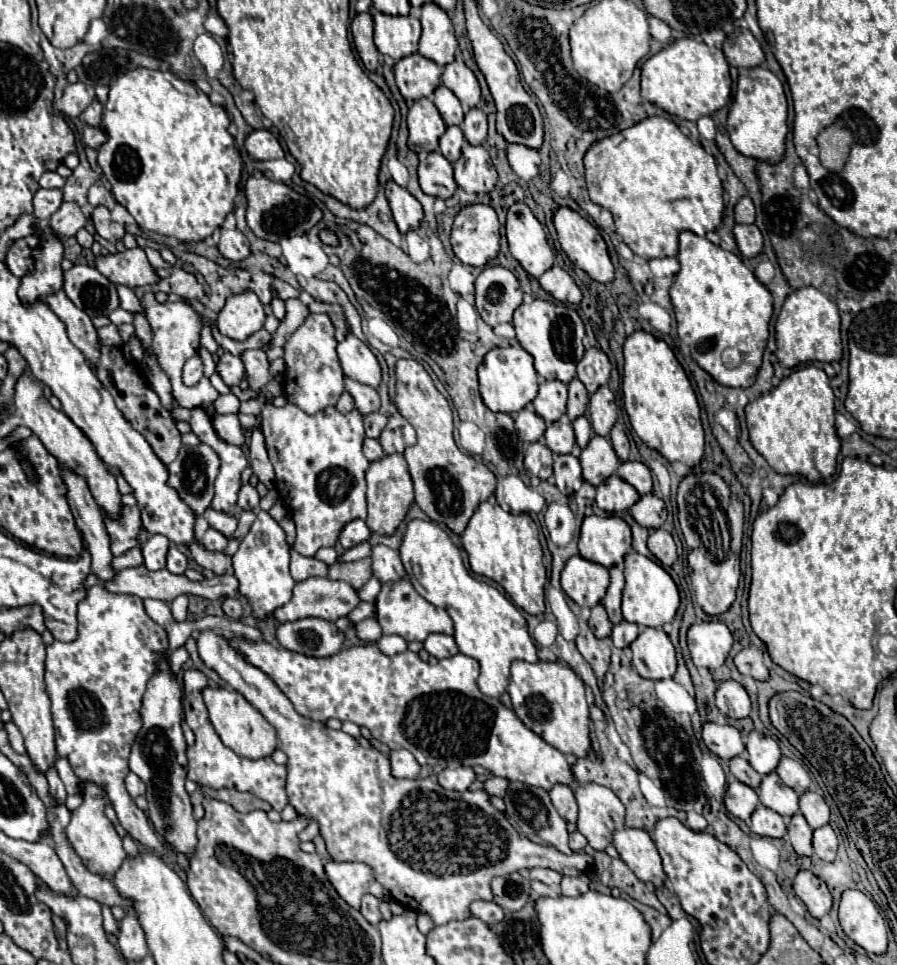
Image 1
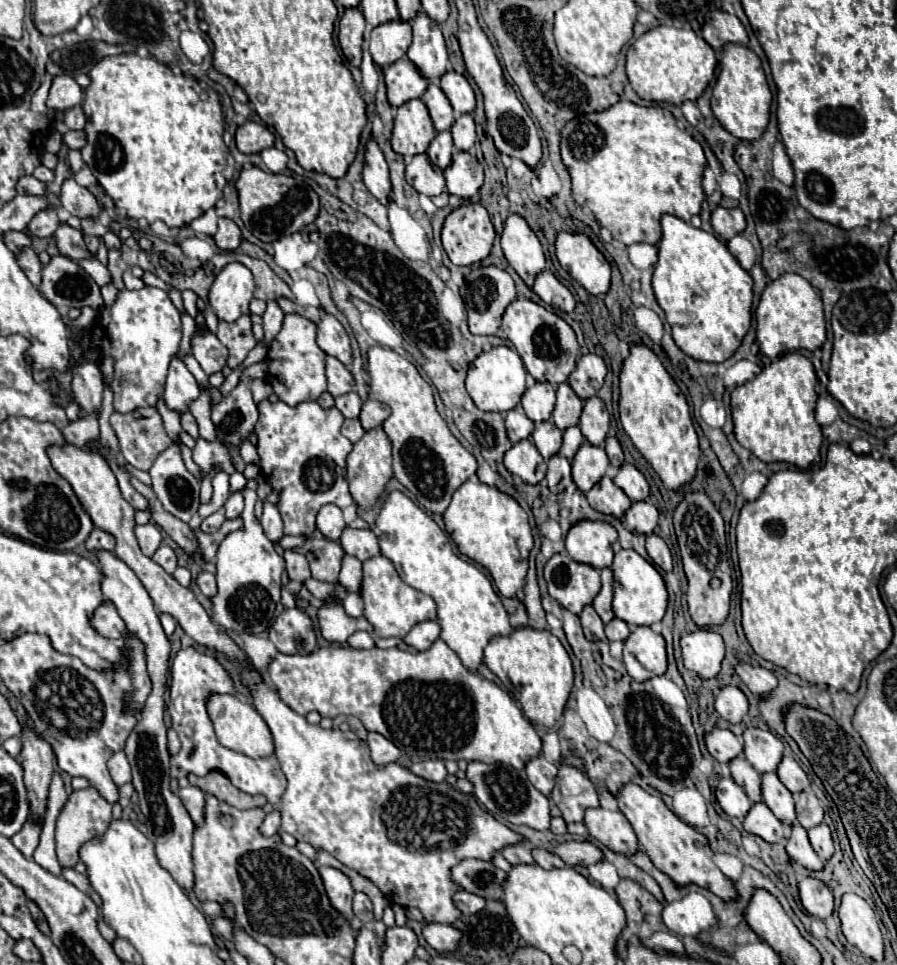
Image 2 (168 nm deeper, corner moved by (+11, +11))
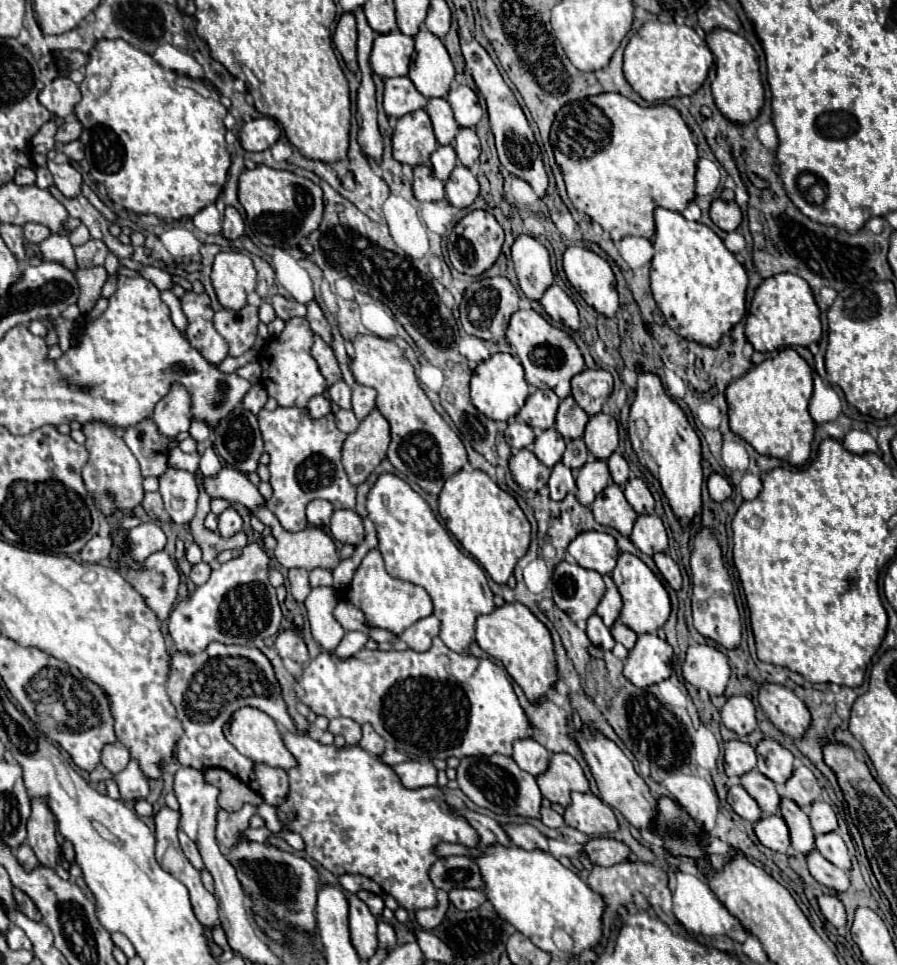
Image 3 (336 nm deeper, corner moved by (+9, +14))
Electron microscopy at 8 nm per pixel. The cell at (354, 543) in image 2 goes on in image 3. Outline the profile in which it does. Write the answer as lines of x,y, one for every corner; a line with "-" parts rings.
335,510
331,518
331,534
341,544
359,546
365,540
363,522
353,510

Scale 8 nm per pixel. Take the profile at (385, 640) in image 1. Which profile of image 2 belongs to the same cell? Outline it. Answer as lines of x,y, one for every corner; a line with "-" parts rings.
357,631
347,639
347,645
353,649
373,649
375,643
367,631

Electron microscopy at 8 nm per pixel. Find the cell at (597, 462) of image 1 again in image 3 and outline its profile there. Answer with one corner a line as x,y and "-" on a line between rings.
591,458
577,470
575,482
579,488
579,492
577,492
579,502
589,506
595,500
595,494
599,494
599,490
603,490
603,486
607,486
607,482
609,482
607,462
599,460
599,458

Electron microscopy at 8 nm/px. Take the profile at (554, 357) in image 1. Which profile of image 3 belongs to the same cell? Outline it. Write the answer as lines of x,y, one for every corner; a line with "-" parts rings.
533,308
529,310
517,310
507,326
507,340
515,348
523,368
525,368
525,380
537,388
551,388
559,398
569,396
571,392
571,378
579,374
585,368
583,356
575,344
575,340
563,330
553,324
549,324
539,312

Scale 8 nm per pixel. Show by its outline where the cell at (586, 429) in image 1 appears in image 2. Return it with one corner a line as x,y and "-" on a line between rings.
569,427
565,433
563,433
563,445
561,445
561,453
573,461
577,449
581,447
583,443
583,435
581,435
581,429
579,427

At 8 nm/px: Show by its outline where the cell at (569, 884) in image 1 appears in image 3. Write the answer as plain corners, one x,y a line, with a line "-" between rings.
509,824
509,826
505,826
505,832
509,834
511,842
523,850
543,850
543,852
549,850
547,836
543,836
537,828
529,826
529,824
521,824
521,826

